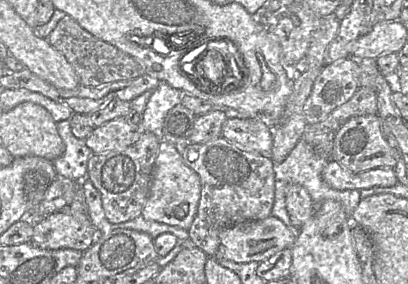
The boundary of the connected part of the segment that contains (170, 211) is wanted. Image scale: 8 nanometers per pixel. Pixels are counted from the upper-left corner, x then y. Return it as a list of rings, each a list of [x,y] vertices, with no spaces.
[[[160,141],[159,152],[154,163],[152,179],[142,216],[146,220],[189,230],[197,214],[201,197],[199,175],[189,168],[177,151],[175,144]]]

